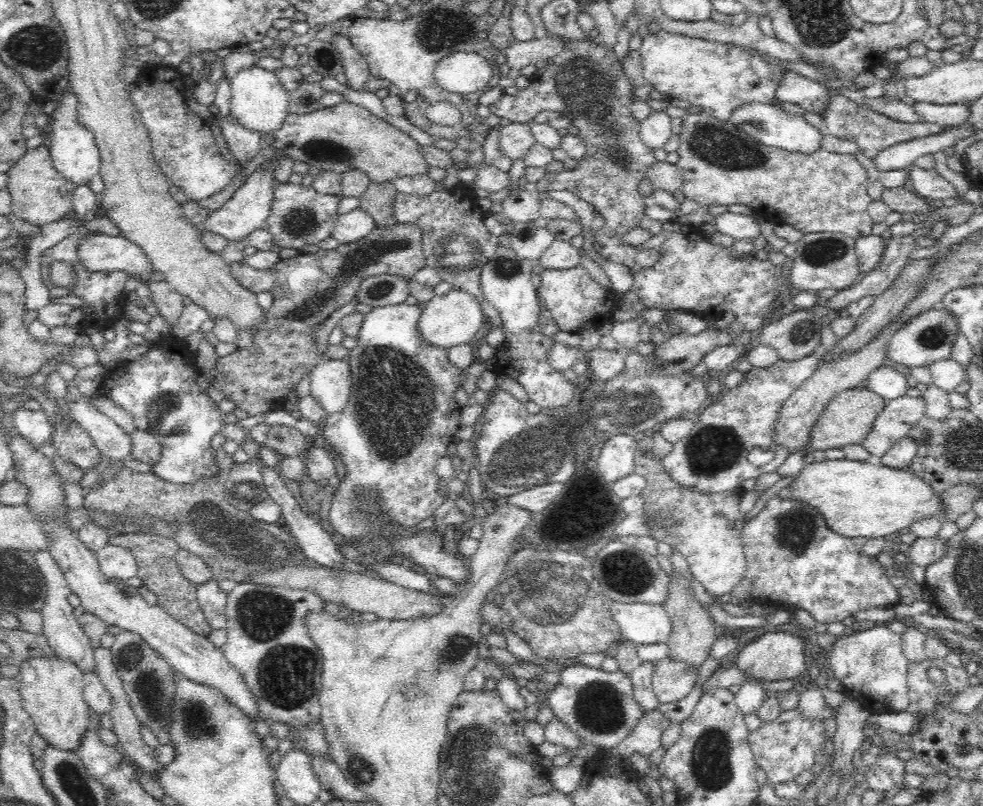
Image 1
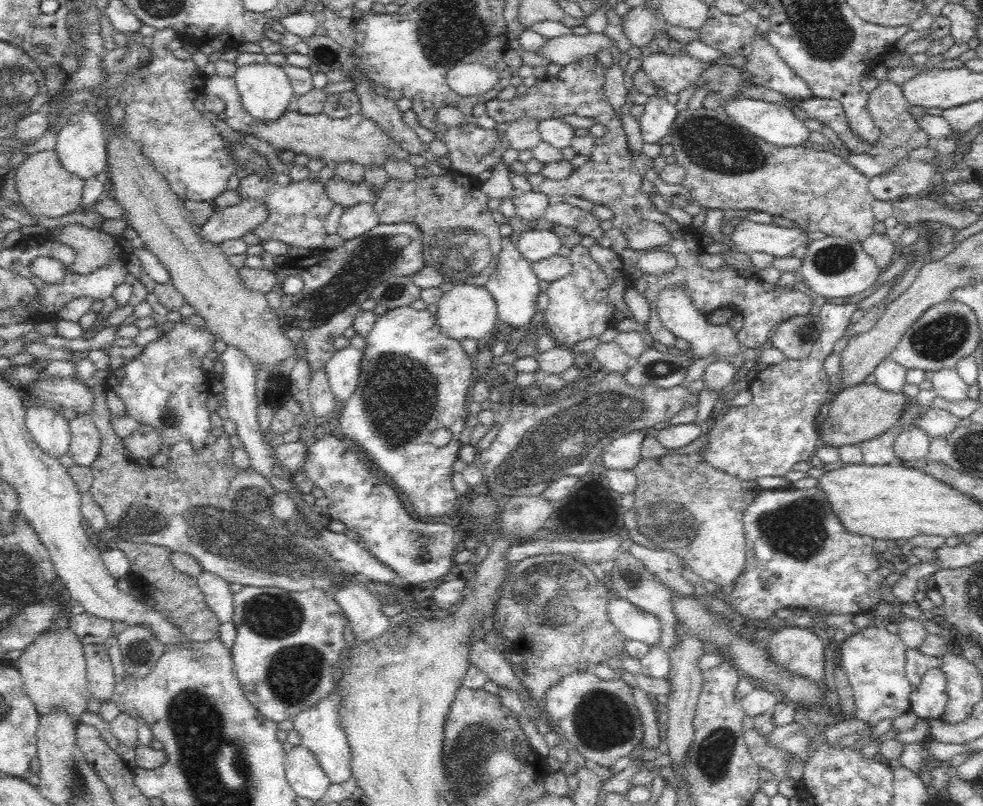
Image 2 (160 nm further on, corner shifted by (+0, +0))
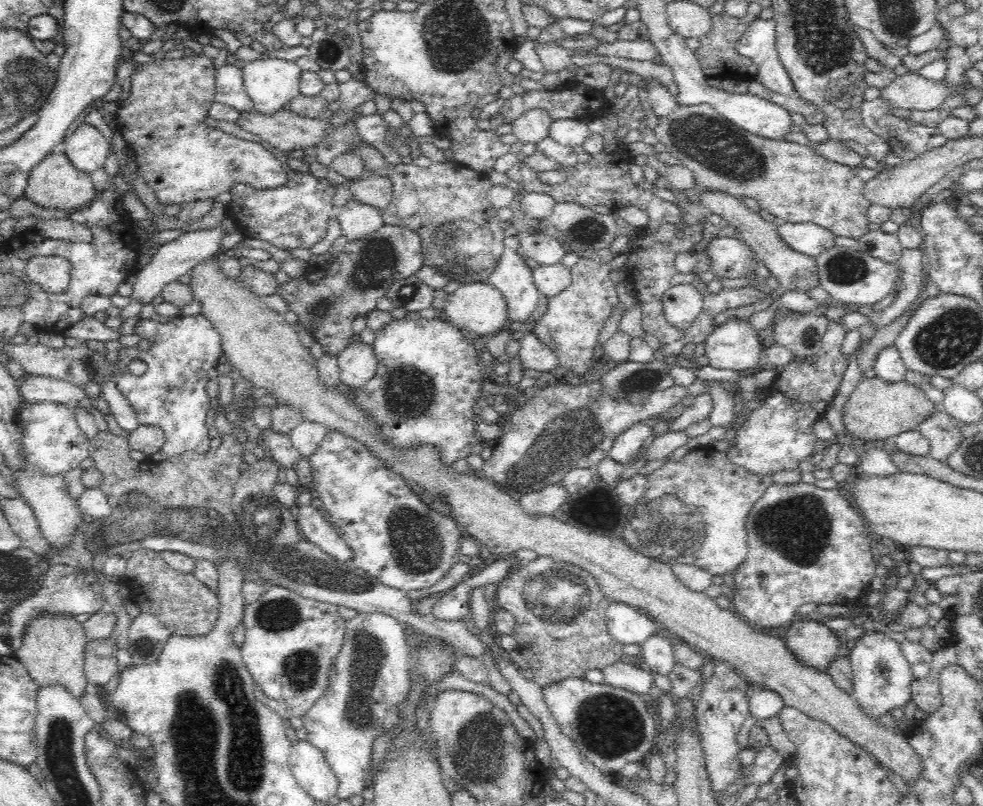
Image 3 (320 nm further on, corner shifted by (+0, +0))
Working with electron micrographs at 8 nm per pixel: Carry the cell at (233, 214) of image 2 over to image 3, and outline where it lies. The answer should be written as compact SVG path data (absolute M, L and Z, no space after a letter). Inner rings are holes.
M228 216L222 223L211 229L202 229L197 231L186 231L177 239L164 243L153 251L151 261L136 270L136 281L132 284L132 292L130 296L131 301L142 303L142 305L150 305L154 303L155 299L162 296L163 288L171 282L178 281L181 276L190 274L191 270L200 264L203 260L214 257L216 252L222 252L220 248L220 240L224 236L226 230L233 230L235 228L234 221Z

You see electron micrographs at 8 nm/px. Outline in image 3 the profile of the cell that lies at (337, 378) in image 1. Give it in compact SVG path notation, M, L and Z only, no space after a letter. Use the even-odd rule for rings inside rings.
M350 342L338 355L340 385L354 391L376 376L377 358L372 345Z

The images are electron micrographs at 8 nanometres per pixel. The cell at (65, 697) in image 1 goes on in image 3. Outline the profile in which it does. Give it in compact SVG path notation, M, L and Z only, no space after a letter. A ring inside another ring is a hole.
M40 612L36 618L28 620L22 637L22 645L14 654L39 687L46 686L50 682L59 682L76 697L86 692L88 682L85 677L84 664L85 650L89 641L86 639L83 623L71 614Z

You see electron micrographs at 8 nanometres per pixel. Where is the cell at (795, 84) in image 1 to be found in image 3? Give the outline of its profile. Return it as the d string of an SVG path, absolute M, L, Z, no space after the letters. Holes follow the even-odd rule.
M774 18L756 19L740 38L735 53L758 66L755 80L768 91L791 97L794 86L785 72L778 55L778 23Z

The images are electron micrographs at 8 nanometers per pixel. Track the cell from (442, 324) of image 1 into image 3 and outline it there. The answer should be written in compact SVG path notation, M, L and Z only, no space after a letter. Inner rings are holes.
M470 281L468 284L461 284L448 297L445 316L457 329L486 336L486 334L496 334L503 330L502 326L506 324L506 320L509 320L508 304L504 295L487 281Z

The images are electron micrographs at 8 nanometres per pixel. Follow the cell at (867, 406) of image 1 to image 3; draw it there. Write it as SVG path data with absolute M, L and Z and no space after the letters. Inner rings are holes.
M863 377L852 392L852 396L846 403L844 409L843 422L847 433L853 434L856 438L862 440L884 440L891 436L898 436L909 430L917 430L917 428L934 415L938 411L926 393L920 388L919 383L908 383L905 379L896 382L888 382L878 377Z

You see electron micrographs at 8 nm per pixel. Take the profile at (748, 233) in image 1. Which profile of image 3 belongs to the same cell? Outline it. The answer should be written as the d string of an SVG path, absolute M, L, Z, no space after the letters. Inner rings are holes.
M778 223L777 231L796 252L805 254L815 259L822 253L837 247L836 236L814 223Z

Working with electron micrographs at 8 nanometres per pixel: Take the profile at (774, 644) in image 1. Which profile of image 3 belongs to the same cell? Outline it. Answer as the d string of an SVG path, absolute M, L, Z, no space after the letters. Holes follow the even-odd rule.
M795 620L786 632L786 645L796 659L806 666L826 669L839 654L838 632L823 621Z

